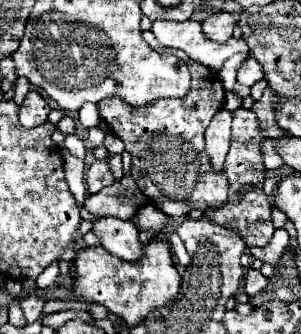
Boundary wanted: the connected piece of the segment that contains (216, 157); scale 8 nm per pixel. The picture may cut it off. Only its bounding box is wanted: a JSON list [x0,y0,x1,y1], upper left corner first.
[205,108,231,172]

